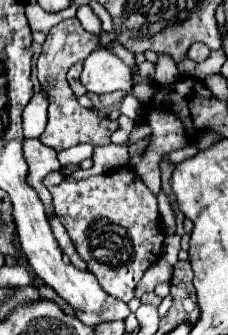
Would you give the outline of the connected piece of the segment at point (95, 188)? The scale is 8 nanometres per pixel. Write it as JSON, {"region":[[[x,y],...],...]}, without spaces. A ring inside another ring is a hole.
{"region":[[[129,164],[85,180],[65,178],[61,184],[51,186],[49,192],[55,212],[77,254],[85,260],[87,270],[97,276],[99,286],[109,296],[129,302],[145,270],[161,256],[165,232],[161,228],[157,196]]]}

